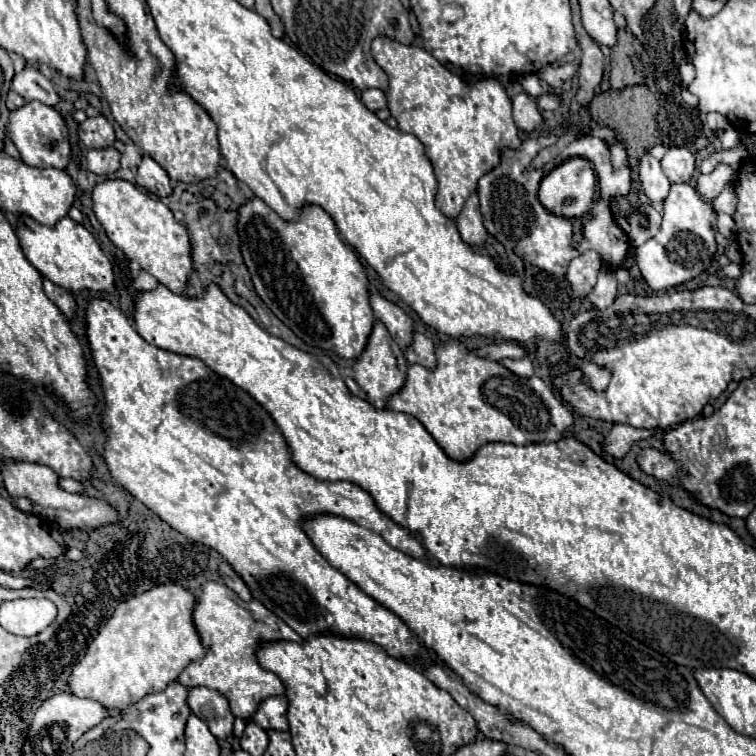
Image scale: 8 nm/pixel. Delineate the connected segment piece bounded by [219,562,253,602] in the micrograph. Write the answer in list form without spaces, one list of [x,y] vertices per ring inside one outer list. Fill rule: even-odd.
[[[223,562],[221,566],[219,566],[219,572],[221,572],[221,576],[223,576],[223,582],[241,598],[241,600],[245,600],[245,602],[249,602],[249,600],[253,600],[253,596],[251,596],[251,592],[249,592],[249,588],[247,588],[247,584],[243,582],[243,578],[231,568],[231,564],[227,564],[227,562]]]

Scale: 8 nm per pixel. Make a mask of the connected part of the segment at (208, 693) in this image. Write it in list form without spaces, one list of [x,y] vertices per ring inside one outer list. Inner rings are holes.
[[[191,688],[187,698],[189,710],[207,722],[215,738],[227,738],[233,732],[235,716],[229,710],[229,702],[223,694],[211,688]]]

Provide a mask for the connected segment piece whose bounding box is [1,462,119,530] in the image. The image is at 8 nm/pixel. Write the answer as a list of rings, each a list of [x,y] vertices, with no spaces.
[[[15,462],[15,464],[3,464],[1,466],[1,474],[3,474],[3,484],[5,490],[9,492],[11,498],[27,498],[33,504],[33,514],[41,516],[65,530],[69,528],[101,528],[101,526],[109,526],[109,524],[117,524],[119,514],[113,506],[109,506],[107,502],[99,500],[99,498],[91,498],[91,496],[81,496],[81,494],[69,494],[59,486],[59,476],[49,468],[49,466],[41,466],[41,464],[31,464],[31,462]]]

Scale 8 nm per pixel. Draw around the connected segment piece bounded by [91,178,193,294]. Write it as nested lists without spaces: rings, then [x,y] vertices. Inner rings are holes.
[[[119,178],[99,182],[91,192],[91,200],[95,218],[103,226],[107,238],[123,250],[129,260],[139,262],[141,268],[155,276],[163,286],[175,294],[181,294],[193,272],[193,260],[189,234],[185,226],[175,222],[173,212],[159,198],[141,192],[135,184]]]

